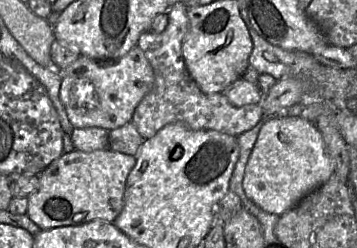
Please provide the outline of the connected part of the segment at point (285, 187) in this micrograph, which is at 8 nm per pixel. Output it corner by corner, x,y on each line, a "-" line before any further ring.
300,116
266,119
245,167
243,189
262,210
281,216
306,195
323,185
334,173
325,142
314,123

